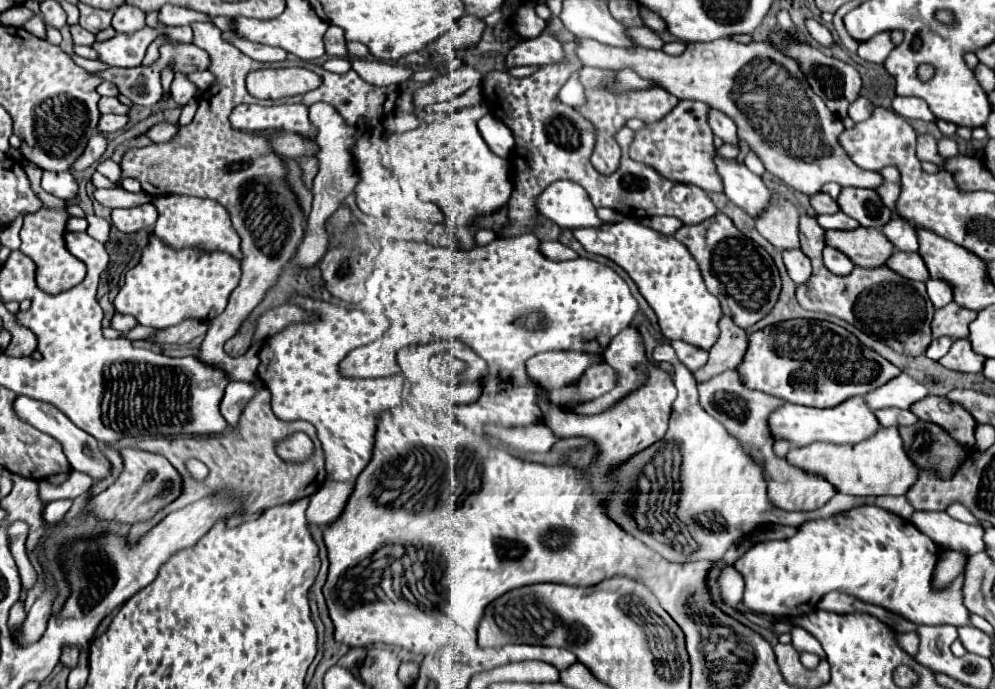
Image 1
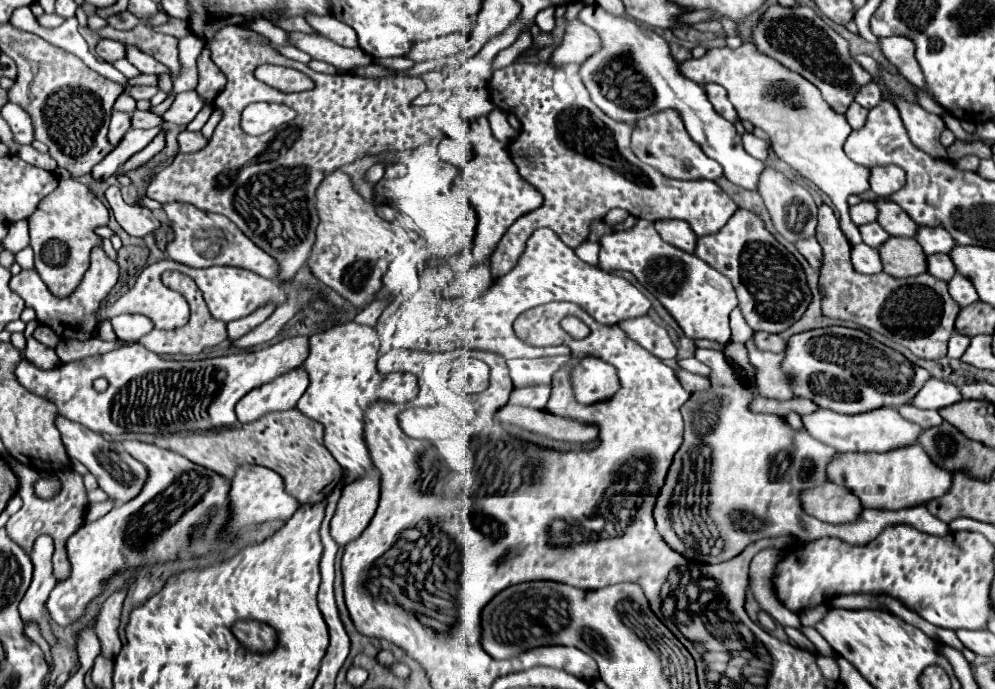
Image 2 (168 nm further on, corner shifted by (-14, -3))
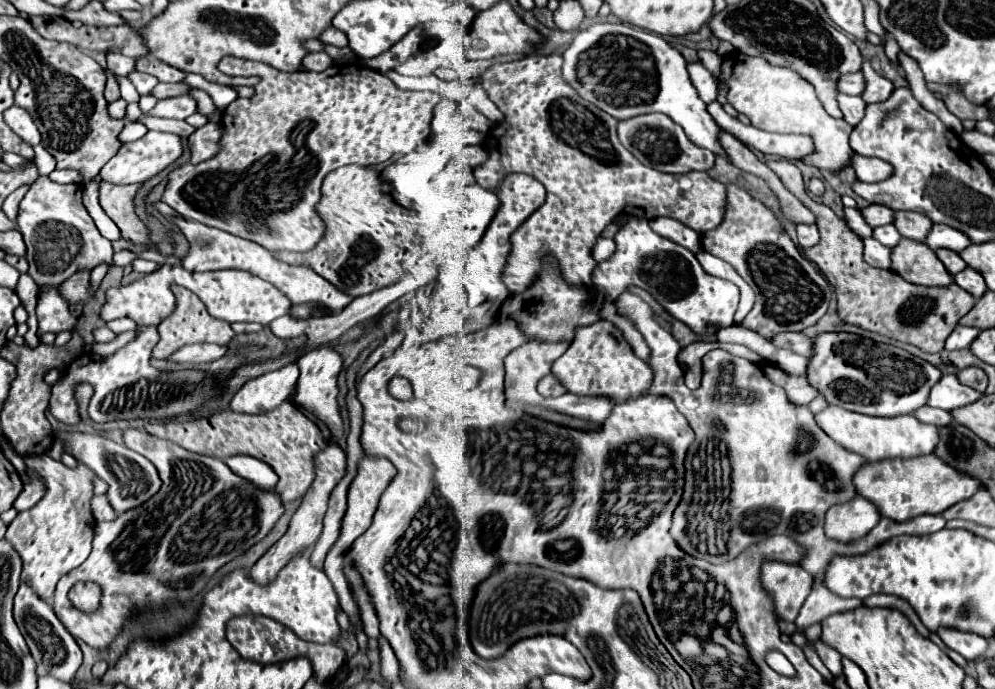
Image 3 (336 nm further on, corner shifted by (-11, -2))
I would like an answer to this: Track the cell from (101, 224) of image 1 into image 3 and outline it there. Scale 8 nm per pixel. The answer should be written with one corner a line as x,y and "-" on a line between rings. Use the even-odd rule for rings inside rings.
100,264
96,266
92,272
91,272
91,299
95,296
95,293
106,275
107,271
109,269
108,264

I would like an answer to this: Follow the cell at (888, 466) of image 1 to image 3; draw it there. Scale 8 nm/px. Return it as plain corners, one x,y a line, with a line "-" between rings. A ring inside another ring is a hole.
919,455
911,459
893,459
893,461
881,461
881,463
865,463
857,469
853,475
855,491
869,499
883,517
889,517
893,521
905,521
923,513
941,513
945,507
951,507
953,503
959,503
961,499
969,499
977,487
979,481
959,473
957,469
949,467
937,455

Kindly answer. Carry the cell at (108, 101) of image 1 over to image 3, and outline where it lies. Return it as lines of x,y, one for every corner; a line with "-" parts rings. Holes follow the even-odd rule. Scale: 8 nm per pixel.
107,71
107,87
105,87
105,99
107,99
107,103
113,103
113,101
117,101
117,99
121,99
121,93
119,93
119,85
117,85
117,81
113,79
113,73
111,71

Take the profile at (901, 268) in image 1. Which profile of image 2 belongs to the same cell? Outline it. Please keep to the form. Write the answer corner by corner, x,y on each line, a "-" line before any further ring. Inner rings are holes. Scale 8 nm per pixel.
932,254
928,256
928,274
948,282
956,274
956,266
952,264
952,258
948,254

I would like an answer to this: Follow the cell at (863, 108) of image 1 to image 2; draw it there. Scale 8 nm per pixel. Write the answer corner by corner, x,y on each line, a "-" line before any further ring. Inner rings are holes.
868,82
868,84
864,84
858,92
856,92
856,98
854,98
860,106
864,106
864,108
874,108
880,100
882,100
882,92
880,92
880,88
876,86
876,82

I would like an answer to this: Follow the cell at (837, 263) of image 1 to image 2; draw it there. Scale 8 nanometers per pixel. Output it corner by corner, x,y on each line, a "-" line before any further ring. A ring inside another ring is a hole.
868,244
852,246
852,264
862,274
878,274
882,272
882,260
878,254
878,248
872,248

